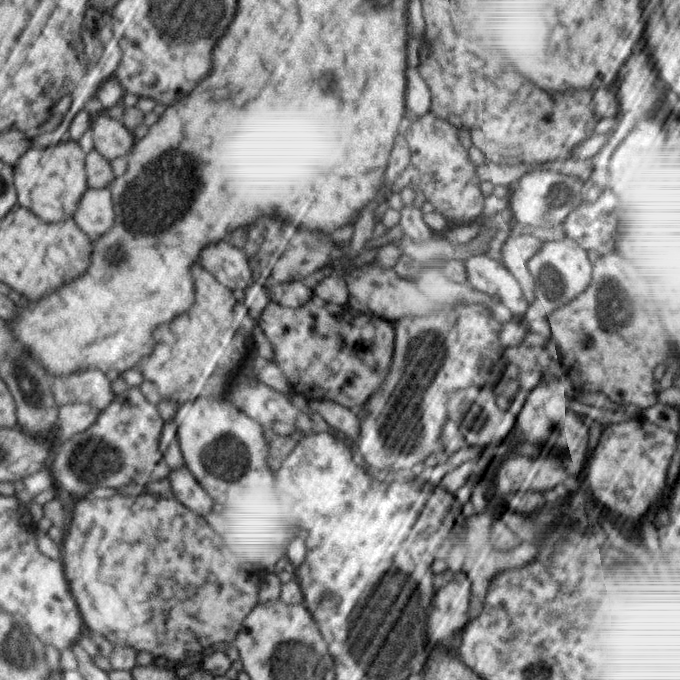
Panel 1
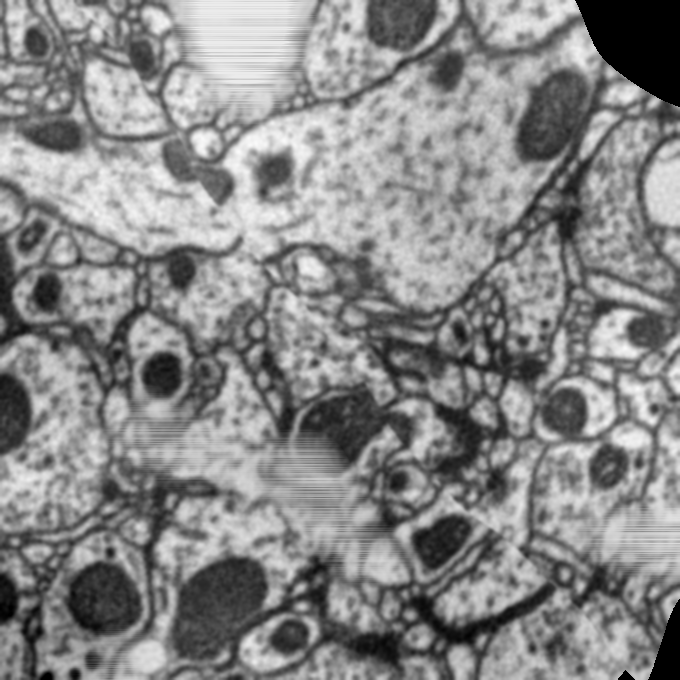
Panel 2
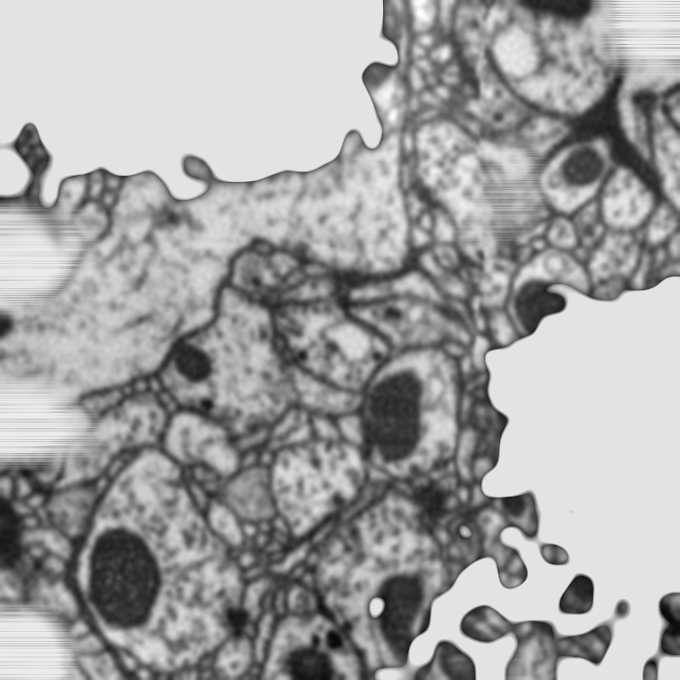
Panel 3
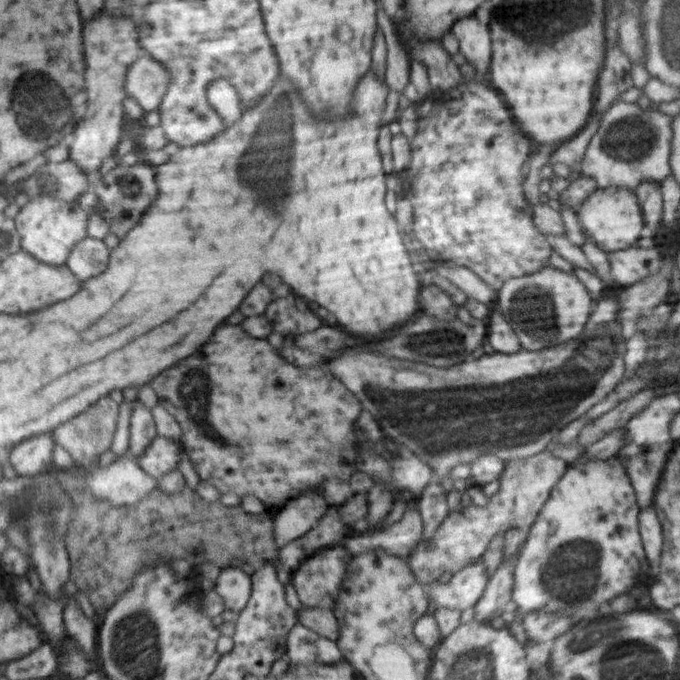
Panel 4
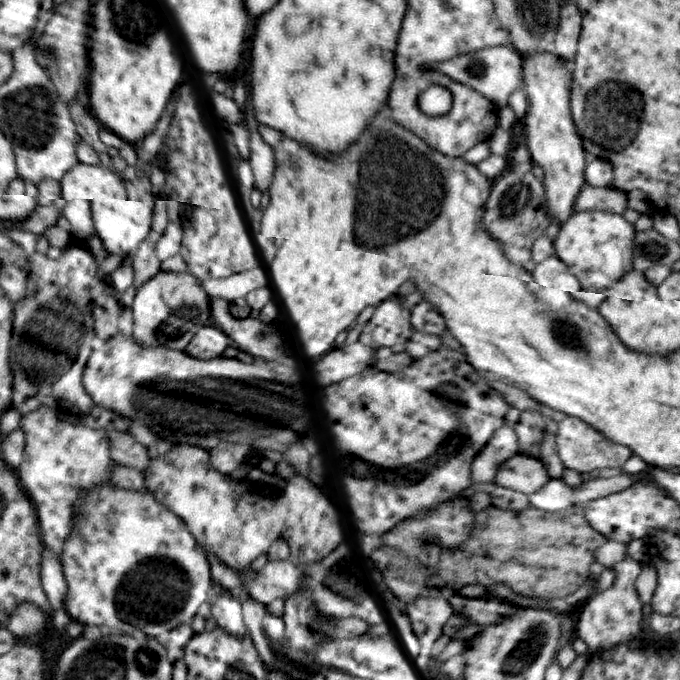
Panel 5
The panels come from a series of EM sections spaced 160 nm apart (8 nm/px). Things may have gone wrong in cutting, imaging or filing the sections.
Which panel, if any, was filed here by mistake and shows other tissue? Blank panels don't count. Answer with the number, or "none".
none

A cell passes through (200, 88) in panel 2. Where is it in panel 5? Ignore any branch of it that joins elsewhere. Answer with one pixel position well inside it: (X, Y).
(597, 244)

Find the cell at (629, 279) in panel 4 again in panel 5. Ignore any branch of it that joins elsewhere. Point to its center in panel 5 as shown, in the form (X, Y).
(53, 362)

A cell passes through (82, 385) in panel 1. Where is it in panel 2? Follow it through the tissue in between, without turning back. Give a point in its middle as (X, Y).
(94, 250)

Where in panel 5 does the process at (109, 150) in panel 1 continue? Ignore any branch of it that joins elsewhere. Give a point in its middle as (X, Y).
(516, 209)

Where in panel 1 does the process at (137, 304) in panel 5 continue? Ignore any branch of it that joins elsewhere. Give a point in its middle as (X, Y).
(559, 270)

